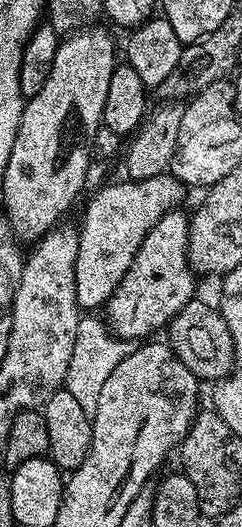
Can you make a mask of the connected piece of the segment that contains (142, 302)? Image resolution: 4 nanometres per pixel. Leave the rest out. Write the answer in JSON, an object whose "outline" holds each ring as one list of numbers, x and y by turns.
{"outline":[[181,208,171,209,158,220,152,231,148,231,148,235,144,235,144,243,140,243,132,259,132,267,128,267,124,279,120,279,106,302,104,321,114,336,135,342,149,338,154,335,149,333,165,330,173,317,195,300,196,274,190,267,188,255,190,217,182,212]]}

